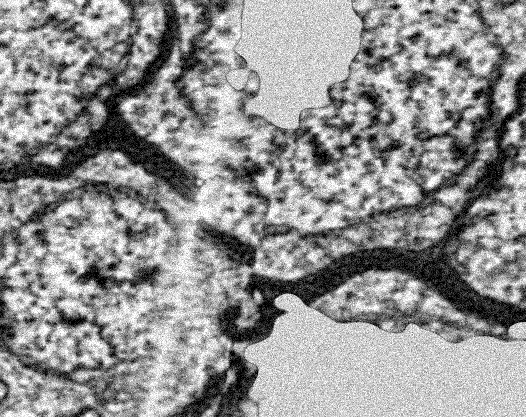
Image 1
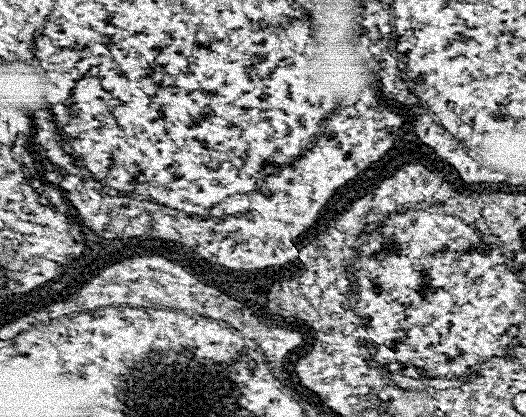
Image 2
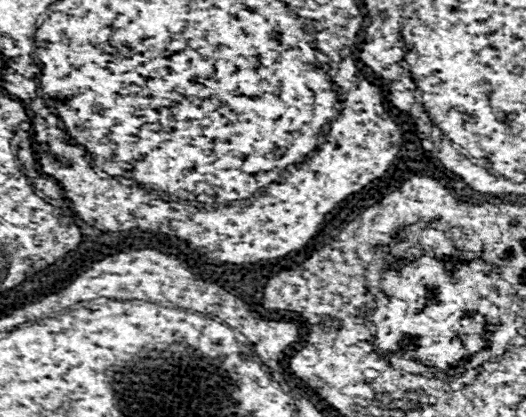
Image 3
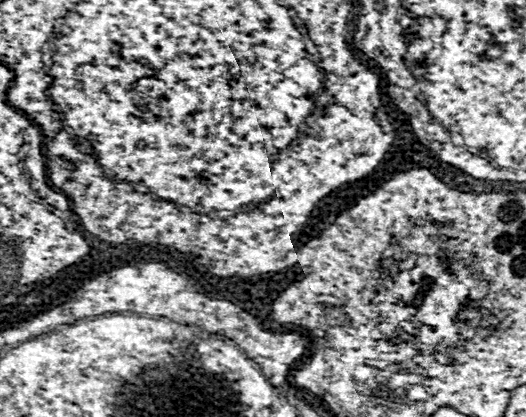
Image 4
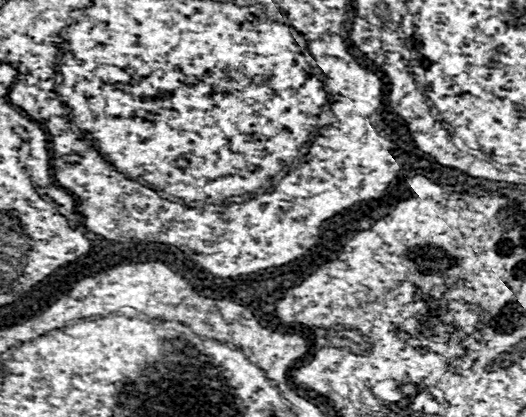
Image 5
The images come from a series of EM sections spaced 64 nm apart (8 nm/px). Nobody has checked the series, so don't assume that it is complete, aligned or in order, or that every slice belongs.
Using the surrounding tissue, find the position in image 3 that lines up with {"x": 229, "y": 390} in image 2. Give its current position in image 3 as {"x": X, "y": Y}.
{"x": 223, "y": 382}

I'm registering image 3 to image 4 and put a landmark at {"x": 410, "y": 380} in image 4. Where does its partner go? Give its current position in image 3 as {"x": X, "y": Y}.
{"x": 416, "y": 392}

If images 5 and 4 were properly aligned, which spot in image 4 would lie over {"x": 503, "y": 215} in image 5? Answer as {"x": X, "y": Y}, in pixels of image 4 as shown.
{"x": 503, "y": 212}

